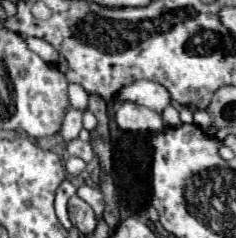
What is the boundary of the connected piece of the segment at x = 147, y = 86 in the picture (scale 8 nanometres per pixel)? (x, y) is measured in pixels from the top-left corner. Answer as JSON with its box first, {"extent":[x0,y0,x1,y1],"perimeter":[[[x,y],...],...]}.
{"extent":[110,80,172,112],"perimeter":[[[138,80],[138,82],[122,88],[112,98],[110,104],[116,104],[116,102],[134,102],[134,104],[142,104],[146,108],[152,108],[156,112],[162,112],[172,100],[170,100],[170,94],[164,86],[150,82],[150,80]]]}

